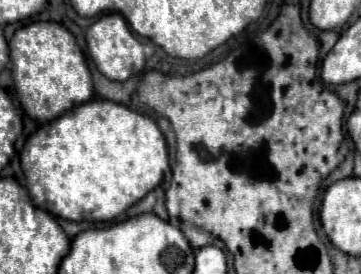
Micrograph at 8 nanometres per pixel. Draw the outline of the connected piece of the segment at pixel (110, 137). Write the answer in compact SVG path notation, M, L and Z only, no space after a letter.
M92 99L66 111L30 135L20 153L20 161L25 187L36 207L68 221L112 221L160 185L164 171L168 169L168 149L164 135L150 117L114 101Z

